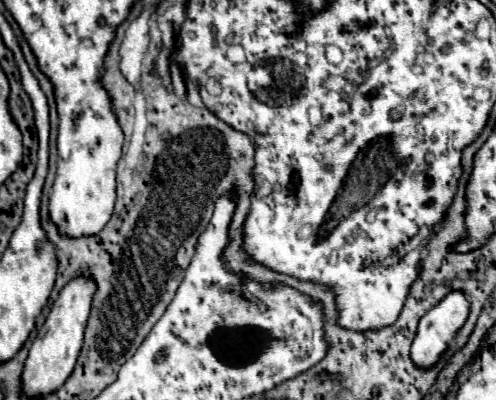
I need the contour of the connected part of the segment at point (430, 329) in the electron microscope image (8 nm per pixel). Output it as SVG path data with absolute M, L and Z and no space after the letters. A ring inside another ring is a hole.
M448 292L440 304L430 308L418 324L418 334L412 342L410 356L418 368L430 368L448 348L450 340L462 328L470 312L464 292Z

